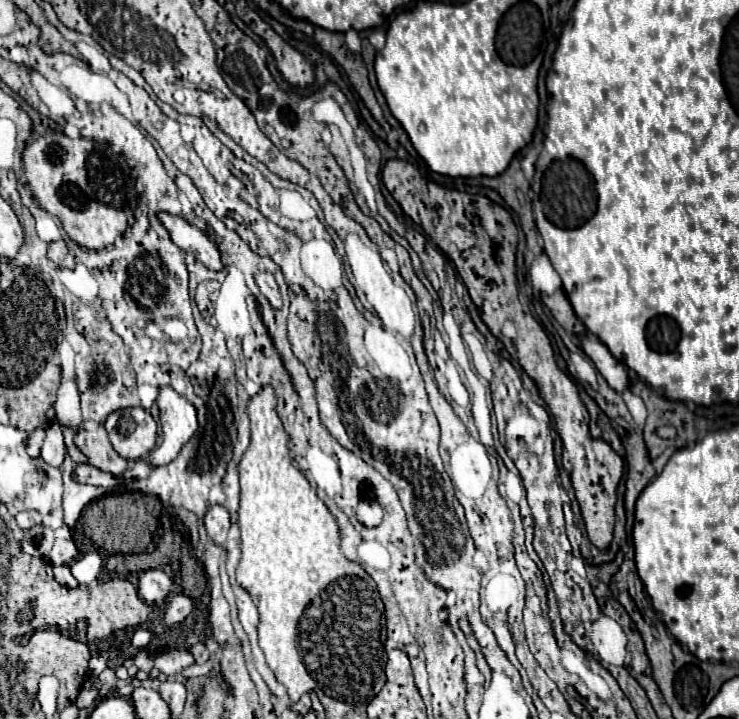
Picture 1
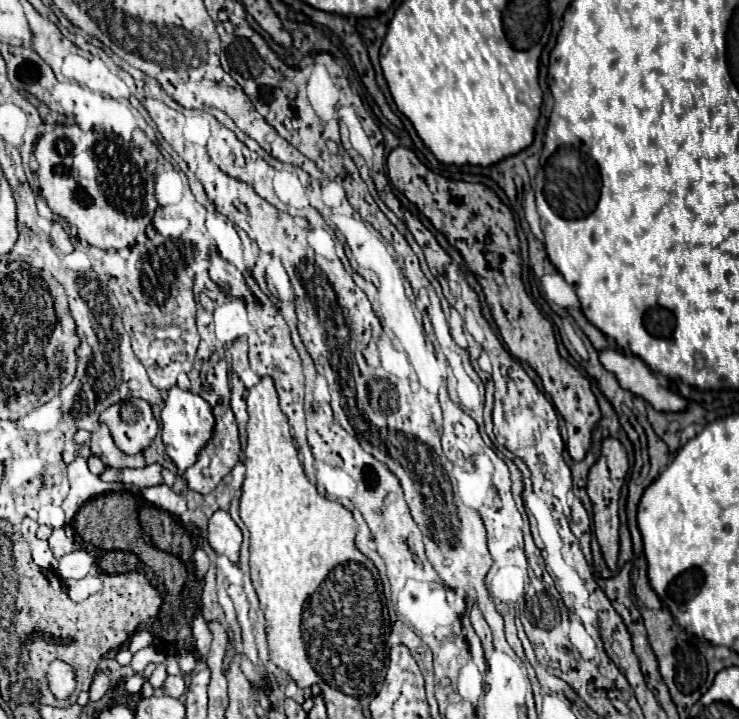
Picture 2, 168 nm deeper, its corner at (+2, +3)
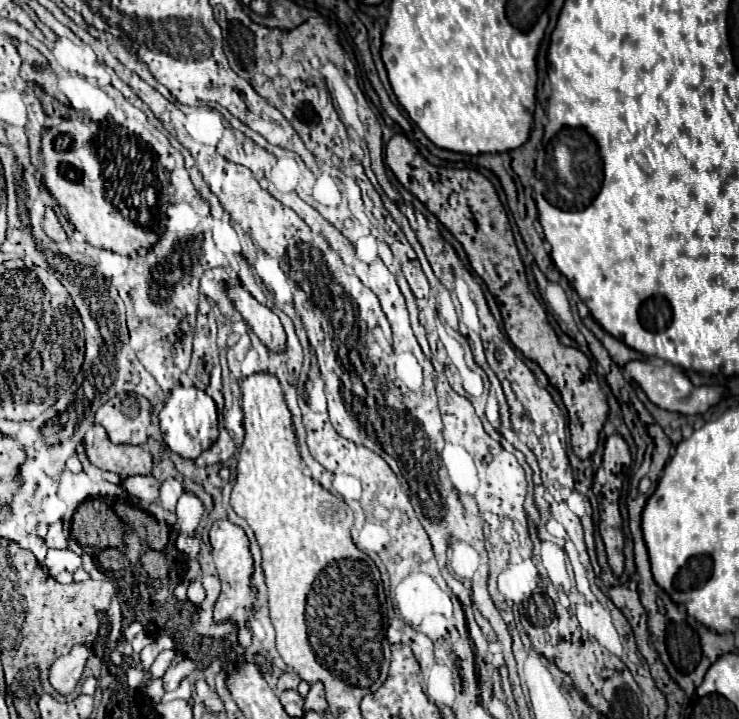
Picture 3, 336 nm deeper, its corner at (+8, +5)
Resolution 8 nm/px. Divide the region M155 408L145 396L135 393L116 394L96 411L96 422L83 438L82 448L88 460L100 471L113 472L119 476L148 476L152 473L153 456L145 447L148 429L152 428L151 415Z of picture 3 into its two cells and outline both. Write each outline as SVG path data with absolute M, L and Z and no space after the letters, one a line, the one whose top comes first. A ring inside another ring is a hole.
M116 394L96 411L95 424L101 424L113 443L145 446L154 411L153 404L145 396Z
M93 424L86 431L82 448L93 466L119 474L122 479L152 473L153 456L145 446L113 443L101 424Z

